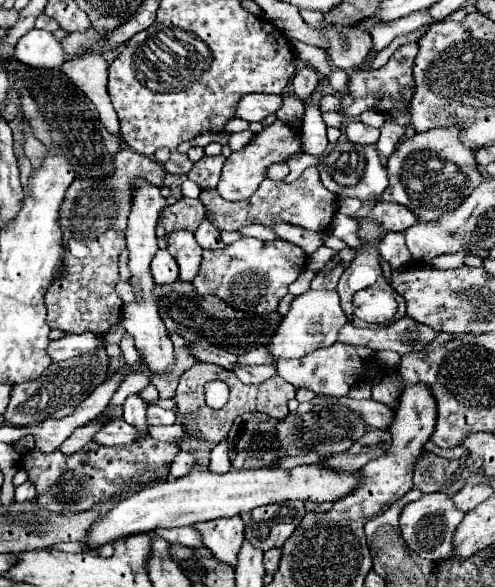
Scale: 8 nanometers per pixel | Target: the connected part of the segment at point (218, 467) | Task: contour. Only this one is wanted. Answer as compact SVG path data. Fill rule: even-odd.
M226 441L218 443L212 453L210 453L210 465L208 465L208 471L212 473L228 473L232 467L230 467L230 461L228 461L228 455L226 455Z

